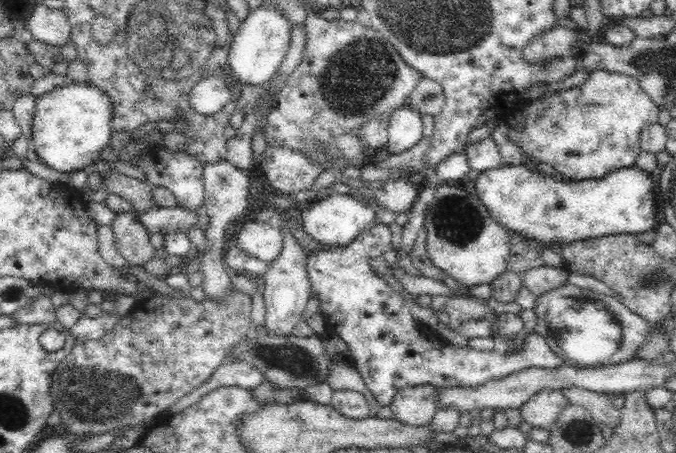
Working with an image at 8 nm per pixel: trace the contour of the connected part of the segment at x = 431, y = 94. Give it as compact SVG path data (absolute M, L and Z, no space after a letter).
M422 77L406 103L418 110L421 115L434 116L442 111L445 105L445 94L435 80Z

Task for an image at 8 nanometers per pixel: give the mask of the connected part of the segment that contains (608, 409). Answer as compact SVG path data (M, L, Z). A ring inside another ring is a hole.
M575 386L562 388L562 393L568 399L569 404L586 409L600 426L608 425L613 430L619 426L620 409L612 405L611 396L606 393L592 392Z

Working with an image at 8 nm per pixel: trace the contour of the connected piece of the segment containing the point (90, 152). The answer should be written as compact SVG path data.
M68 78L62 86L37 97L30 146L38 154L39 162L68 174L96 164L101 159L102 151L111 144L112 110L112 99L102 89Z

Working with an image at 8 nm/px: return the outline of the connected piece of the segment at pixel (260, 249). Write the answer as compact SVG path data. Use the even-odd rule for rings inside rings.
M250 216L243 218L242 228L236 233L231 244L239 246L248 256L255 256L266 262L273 261L280 253L283 247L283 236L281 230L273 228L270 224L255 221Z

